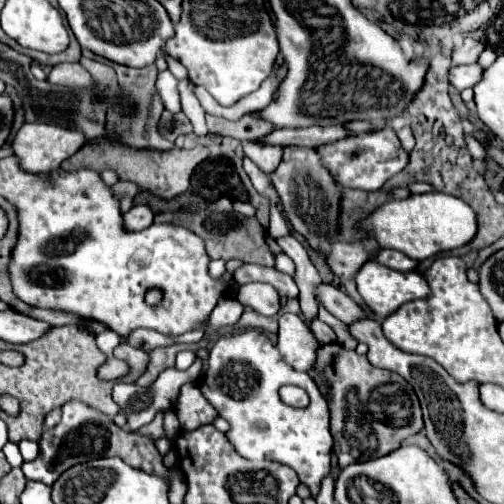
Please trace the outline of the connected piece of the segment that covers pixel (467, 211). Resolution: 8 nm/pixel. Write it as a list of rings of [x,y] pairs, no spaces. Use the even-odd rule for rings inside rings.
[[[432,191],[424,195],[410,195],[402,201],[388,201],[364,221],[364,229],[368,229],[370,235],[378,239],[380,247],[396,249],[408,257],[422,261],[436,253],[464,247],[474,239],[478,225],[474,209],[466,205],[462,199],[446,195],[442,191]]]

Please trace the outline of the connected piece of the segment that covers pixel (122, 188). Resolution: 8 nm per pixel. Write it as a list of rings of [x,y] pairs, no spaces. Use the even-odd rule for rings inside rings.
[[[118,181],[112,189],[114,189],[116,197],[120,199],[120,207],[122,207],[122,211],[128,211],[128,209],[132,207],[134,195],[138,193],[138,185],[134,185],[132,181]]]

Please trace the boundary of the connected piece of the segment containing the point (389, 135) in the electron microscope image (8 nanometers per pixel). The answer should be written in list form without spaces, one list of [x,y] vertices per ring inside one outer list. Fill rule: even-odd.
[[[384,127],[374,133],[356,135],[356,137],[338,141],[338,143],[322,145],[316,151],[320,153],[330,173],[334,173],[334,179],[338,181],[338,185],[352,187],[352,189],[364,189],[364,191],[380,189],[390,177],[394,177],[408,165],[408,153],[402,149],[392,127]]]

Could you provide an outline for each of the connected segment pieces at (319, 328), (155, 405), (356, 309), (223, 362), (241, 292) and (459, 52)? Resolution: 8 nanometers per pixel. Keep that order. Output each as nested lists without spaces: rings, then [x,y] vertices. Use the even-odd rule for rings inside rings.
[[[312,321],[310,327],[312,327],[312,333],[316,335],[316,339],[318,339],[320,343],[334,343],[334,341],[336,341],[336,333],[334,333],[326,323],[322,323],[322,321]]]
[[[196,359],[196,363],[190,367],[190,369],[186,369],[186,371],[178,371],[176,367],[172,367],[172,369],[168,369],[168,371],[164,371],[162,375],[166,377],[168,375],[168,379],[158,379],[158,383],[152,383],[150,387],[138,387],[138,385],[130,385],[130,383],[122,383],[122,381],[118,381],[116,385],[114,385],[114,401],[120,405],[120,409],[126,413],[126,417],[128,417],[128,425],[130,425],[130,431],[138,431],[142,425],[148,425],[154,417],[156,417],[156,413],[164,413],[164,411],[170,411],[170,409],[176,409],[176,401],[178,401],[178,393],[180,393],[180,387],[184,385],[184,383],[188,383],[188,381],[194,381],[196,377],[198,377],[198,373],[200,373],[200,367],[202,367],[202,363],[200,363],[200,359]]]
[[[322,283],[318,287],[318,301],[340,321],[344,321],[346,325],[352,325],[360,319],[366,319],[366,311],[354,303],[354,299],[350,299],[346,293],[342,293],[340,289]]]
[[[250,329],[240,335],[218,339],[210,349],[208,371],[202,377],[200,389],[218,409],[220,417],[232,425],[226,437],[242,457],[284,463],[298,473],[300,481],[314,497],[318,495],[322,479],[330,473],[332,435],[328,407],[318,387],[314,387],[314,381],[306,373],[290,371],[276,345],[264,333]],[[282,385],[302,387],[310,397],[310,405],[304,409],[284,405],[278,397]]]
[[[248,283],[238,289],[236,299],[262,315],[276,315],[280,309],[278,291],[266,283]]]
[[[466,37],[466,39],[464,39],[464,43],[462,43],[462,47],[454,49],[452,61],[454,61],[456,65],[476,63],[476,61],[478,61],[478,57],[480,57],[480,53],[482,53],[484,49],[486,49],[486,47],[484,47],[484,43],[476,41],[476,39],[472,39],[472,37]]]

